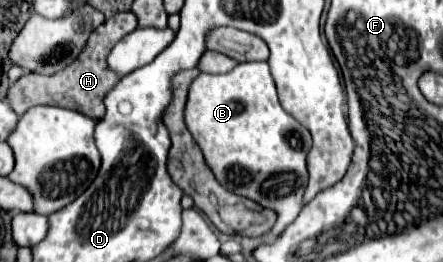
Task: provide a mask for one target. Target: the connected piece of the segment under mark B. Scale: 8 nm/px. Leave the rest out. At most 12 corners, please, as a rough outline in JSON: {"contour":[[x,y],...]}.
{"contour":[[269,65],[191,83],[185,123],[223,187],[301,211],[311,133]]}

